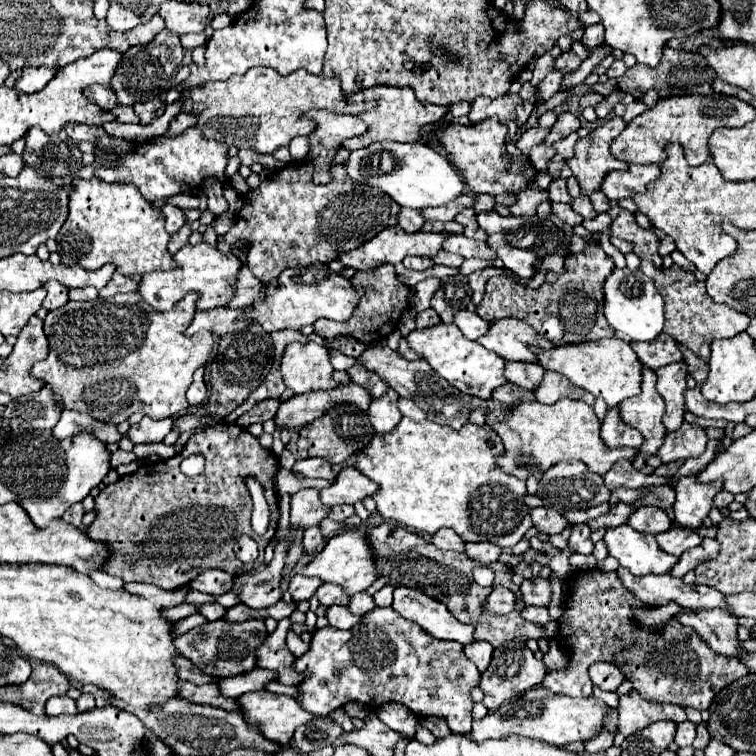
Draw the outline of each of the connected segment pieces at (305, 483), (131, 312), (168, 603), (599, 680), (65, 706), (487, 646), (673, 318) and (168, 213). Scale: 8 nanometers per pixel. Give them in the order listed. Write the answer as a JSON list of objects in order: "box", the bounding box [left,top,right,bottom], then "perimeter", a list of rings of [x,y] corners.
[{"box":[275,469,329,495],"perimeter":[[[279,469],[277,471],[279,475],[275,477],[275,485],[277,485],[277,491],[279,495],[295,495],[295,491],[303,489],[303,487],[317,487],[317,489],[323,489],[327,487],[329,483],[323,481],[323,479],[297,479],[291,471],[285,471],[285,469]]]},{"box":[31,293,213,423],"perimeter":[[[137,293],[115,295],[107,299],[93,301],[69,301],[65,307],[49,311],[45,317],[45,335],[49,339],[49,355],[45,361],[33,365],[31,373],[43,383],[51,385],[53,393],[63,397],[65,409],[75,409],[89,413],[99,421],[121,423],[133,413],[145,413],[151,419],[175,417],[179,411],[187,409],[187,389],[193,383],[193,373],[203,367],[213,351],[213,333],[197,333],[185,337],[183,331],[191,325],[195,315],[195,301],[199,295],[187,293],[171,311],[151,311]]]},{"box":[125,583,191,609],"perimeter":[[[127,583],[125,589],[127,589],[129,593],[143,595],[145,599],[149,599],[149,601],[153,601],[155,605],[161,605],[161,607],[165,607],[165,609],[185,603],[185,595],[191,591],[191,587],[181,587],[181,589],[163,591],[161,587],[157,587],[157,585],[147,585],[147,583]]]},{"box":[589,661,625,691],"perimeter":[[[605,661],[593,663],[589,667],[589,677],[591,677],[593,685],[599,687],[601,691],[615,691],[625,681],[619,667],[615,667],[611,663],[605,663]]]},{"box":[47,695,77,715],"perimeter":[[[63,695],[63,697],[53,697],[53,699],[47,701],[47,715],[63,715],[63,713],[67,713],[67,715],[77,713],[73,699]]]},{"box":[465,641,493,673],"perimeter":[[[473,641],[471,645],[465,647],[465,655],[471,663],[475,663],[475,667],[483,673],[491,661],[491,653],[493,653],[493,647],[491,643],[487,641]]]},{"box":[639,261,749,361],"perimeter":[[[641,261],[639,267],[643,273],[647,273],[655,287],[661,291],[661,295],[665,297],[665,333],[673,339],[677,339],[677,343],[681,343],[683,347],[691,349],[695,355],[703,357],[705,361],[709,361],[709,345],[715,339],[721,337],[735,337],[737,333],[745,331],[749,325],[749,317],[743,313],[737,313],[735,309],[731,309],[729,305],[723,303],[715,303],[707,291],[705,291],[705,283],[697,281],[693,273],[683,271],[679,265],[673,265],[669,269],[655,269],[651,261]]]},{"box":[163,205,187,233],"perimeter":[[[163,205],[163,213],[165,213],[165,223],[167,223],[167,231],[169,233],[175,233],[175,231],[179,231],[185,223],[187,223],[187,217],[185,217],[185,211],[183,209],[179,209],[179,207],[175,207],[175,205]]]}]

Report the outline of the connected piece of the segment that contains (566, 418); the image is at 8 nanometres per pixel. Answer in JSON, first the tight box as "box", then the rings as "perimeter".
{"box":[471,397,639,479],"perimeter":[[[475,397],[471,407],[479,407],[483,403],[491,409],[491,413],[487,415],[489,425],[495,429],[495,433],[499,433],[505,445],[505,453],[497,459],[497,463],[505,473],[515,475],[519,479],[527,479],[533,471],[547,471],[561,459],[577,459],[585,463],[593,473],[605,475],[619,459],[635,461],[635,457],[639,455],[639,449],[635,447],[609,449],[607,445],[603,445],[599,437],[601,421],[597,421],[593,407],[583,401],[559,399],[555,405],[543,405],[539,401],[533,401],[519,403],[515,409],[503,411],[497,401],[483,401]]]}

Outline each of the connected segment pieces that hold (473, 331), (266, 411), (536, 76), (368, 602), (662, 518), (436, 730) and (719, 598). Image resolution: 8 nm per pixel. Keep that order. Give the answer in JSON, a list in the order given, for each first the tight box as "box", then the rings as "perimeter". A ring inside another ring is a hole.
[{"box":[455,311,491,341],"perimeter":[[[457,311],[455,313],[455,325],[461,329],[461,333],[471,339],[471,341],[477,341],[479,337],[483,337],[487,333],[487,329],[491,327],[489,321],[481,319],[477,313],[473,311]]]},{"box":[237,399,281,429],"perimeter":[[[265,399],[265,401],[257,403],[249,413],[245,413],[245,415],[241,415],[241,417],[237,419],[237,425],[247,429],[247,427],[253,425],[253,423],[263,423],[263,421],[275,419],[277,409],[279,409],[279,403],[281,403],[281,399]]]},{"box":[531,45,559,85],"perimeter":[[[555,45],[553,49],[549,49],[543,57],[539,57],[537,59],[537,63],[535,63],[535,69],[533,69],[533,79],[531,79],[531,85],[539,85],[543,79],[545,79],[545,75],[549,73],[549,71],[553,71],[553,63],[555,63],[555,59],[559,57],[559,47]]]},{"box":[349,591,377,615],"perimeter":[[[361,591],[359,595],[353,595],[351,597],[351,603],[349,603],[349,609],[353,615],[365,615],[367,611],[373,611],[377,605],[373,601],[373,597],[367,593],[367,591]]]},{"box":[629,507,671,533],"perimeter":[[[641,507],[629,517],[629,525],[639,533],[663,533],[671,529],[671,519],[663,509],[657,507]]]},{"box":[421,717,451,737],"perimeter":[[[427,717],[427,719],[421,719],[421,723],[427,725],[435,737],[445,737],[447,733],[451,733],[451,729],[447,727],[447,721],[445,721],[445,719],[439,719],[439,717]]]},{"box":[617,567,727,609],"perimeter":[[[619,567],[617,575],[621,583],[645,605],[657,607],[677,603],[685,609],[727,609],[725,595],[703,585],[685,585],[673,575],[643,575],[635,577],[627,569]]]}]

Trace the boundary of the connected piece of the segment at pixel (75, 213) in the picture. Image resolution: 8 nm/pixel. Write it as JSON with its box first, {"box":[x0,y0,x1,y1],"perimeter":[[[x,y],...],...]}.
{"box":[55,179,177,275],"perimeter":[[[77,179],[71,189],[69,217],[55,241],[63,265],[79,263],[87,271],[95,271],[105,263],[113,263],[121,275],[171,271],[177,267],[167,251],[169,233],[165,231],[161,209],[147,203],[139,189],[129,183]]]}

